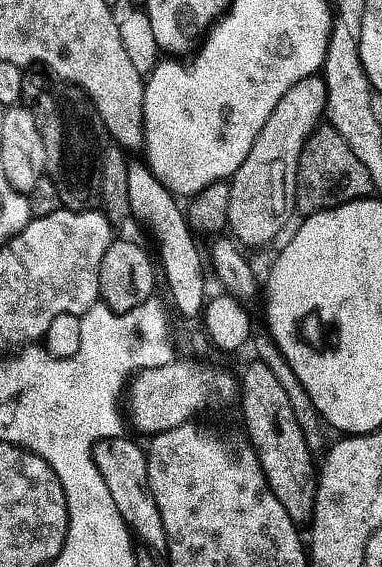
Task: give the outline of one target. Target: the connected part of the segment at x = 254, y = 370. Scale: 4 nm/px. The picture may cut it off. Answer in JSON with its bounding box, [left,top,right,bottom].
[240,361,316,516]

